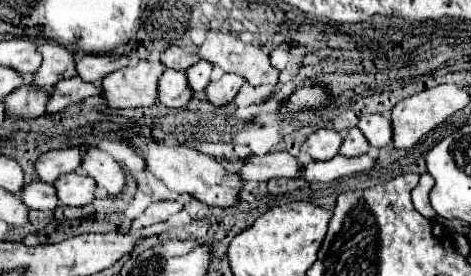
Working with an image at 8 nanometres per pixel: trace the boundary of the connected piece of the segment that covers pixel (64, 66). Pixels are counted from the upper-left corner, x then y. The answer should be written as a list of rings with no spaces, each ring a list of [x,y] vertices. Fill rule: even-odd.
[[[44,43],[40,45],[40,53],[44,57],[40,69],[36,71],[32,85],[38,87],[52,87],[62,79],[70,79],[76,75],[76,63],[74,53],[68,51],[62,45],[56,43]]]

